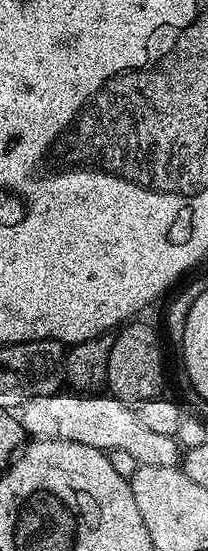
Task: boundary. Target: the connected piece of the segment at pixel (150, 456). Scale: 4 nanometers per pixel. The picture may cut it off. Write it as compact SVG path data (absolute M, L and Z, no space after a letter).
M60 390L25 402L17 415L24 433L31 440L68 440L81 446L101 448L108 454L113 450L125 450L132 458L137 458L139 464L158 468L176 467L181 460L181 445L175 437L149 430L137 419L132 405L116 400L110 394Z

